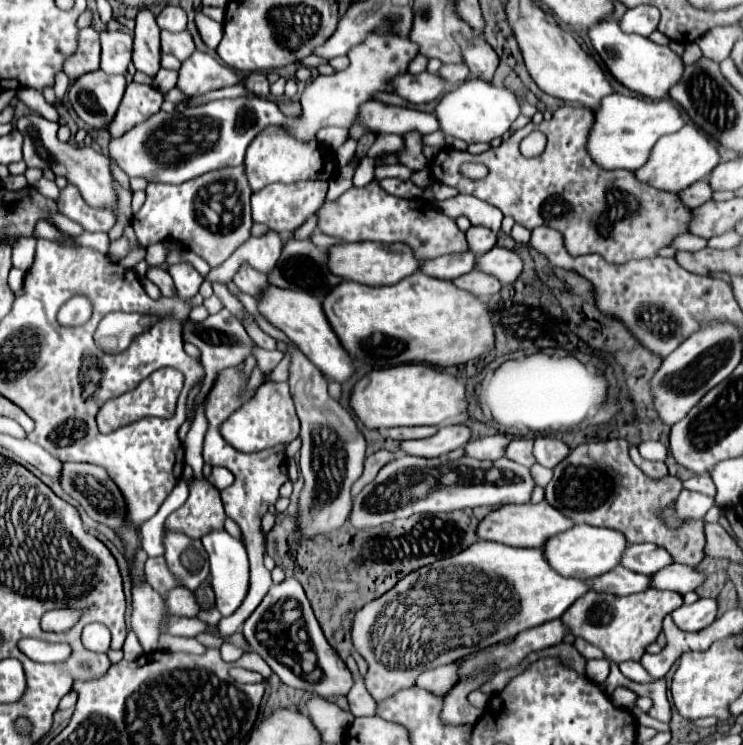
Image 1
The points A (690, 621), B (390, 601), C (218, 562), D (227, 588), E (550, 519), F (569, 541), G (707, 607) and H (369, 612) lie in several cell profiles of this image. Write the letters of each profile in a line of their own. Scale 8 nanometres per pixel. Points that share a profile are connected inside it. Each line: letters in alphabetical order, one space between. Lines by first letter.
A G
B H
C D
E
F

